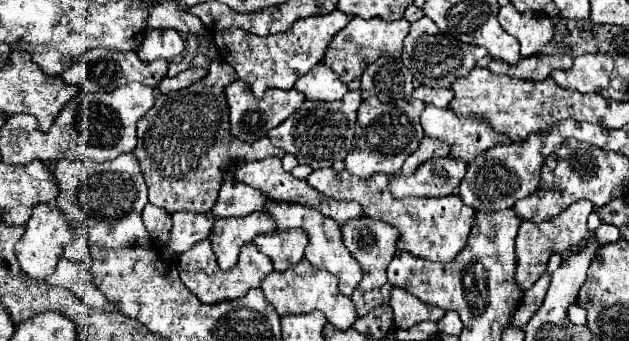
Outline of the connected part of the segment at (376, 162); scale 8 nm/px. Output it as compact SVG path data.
M370 96L360 104L356 120L356 146L346 156L346 170L358 178L370 178L372 174L400 172L404 160L418 148L424 138L420 126L420 114L424 110L422 102L406 102L402 106L390 106L380 102L376 96Z

